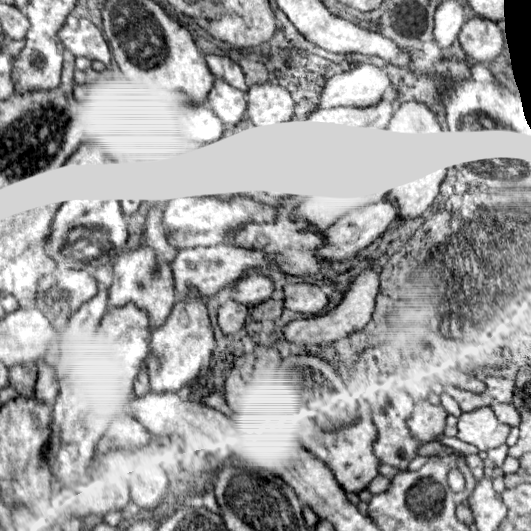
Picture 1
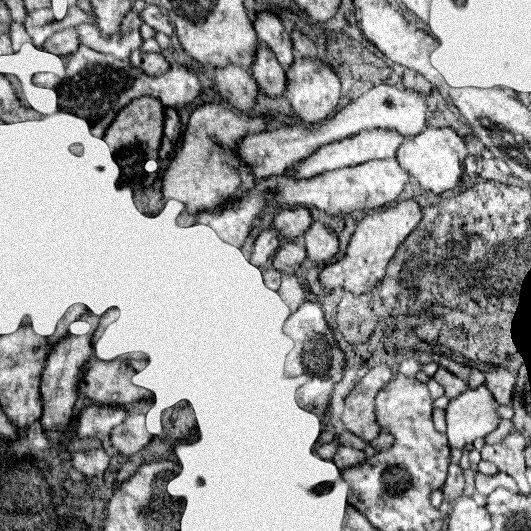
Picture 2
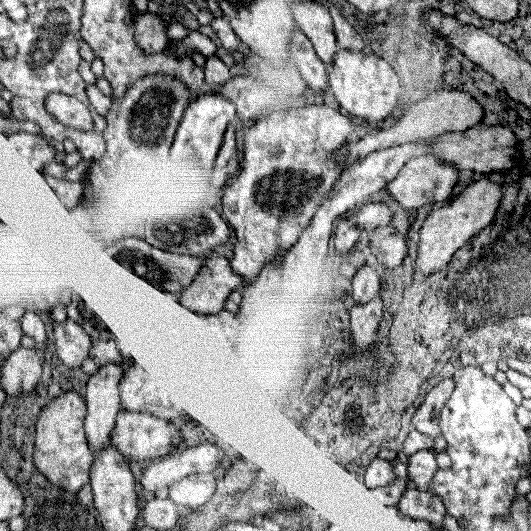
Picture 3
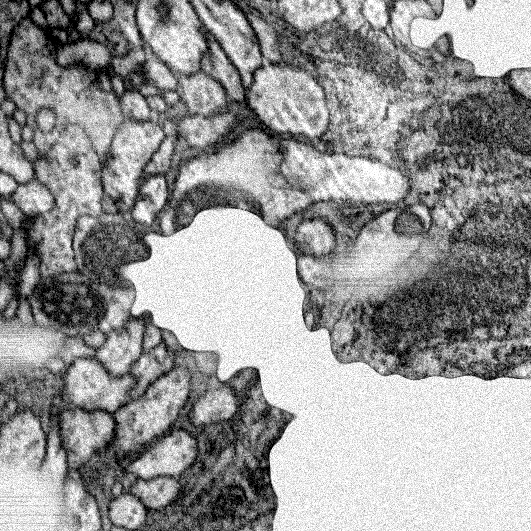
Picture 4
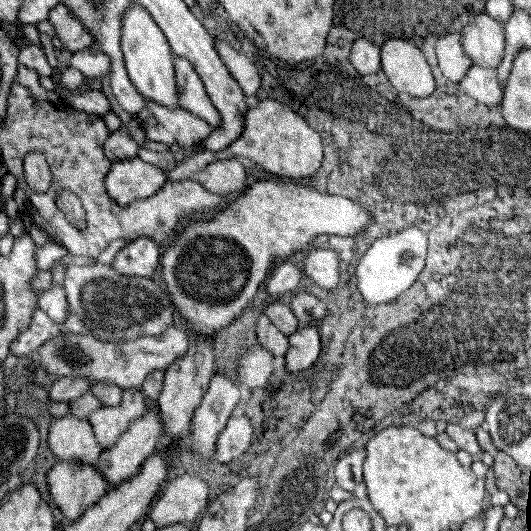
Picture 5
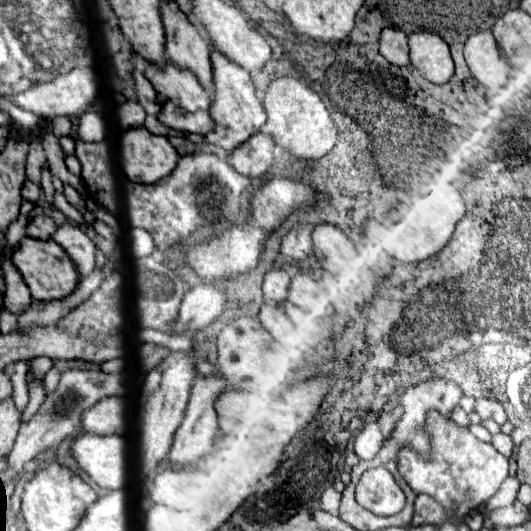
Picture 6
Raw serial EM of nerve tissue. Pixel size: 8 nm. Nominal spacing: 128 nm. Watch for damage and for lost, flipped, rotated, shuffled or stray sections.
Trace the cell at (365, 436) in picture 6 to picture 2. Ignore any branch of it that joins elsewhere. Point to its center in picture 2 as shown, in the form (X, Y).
(358, 418)

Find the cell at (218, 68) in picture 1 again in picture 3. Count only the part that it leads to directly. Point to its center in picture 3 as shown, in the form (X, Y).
(314, 18)

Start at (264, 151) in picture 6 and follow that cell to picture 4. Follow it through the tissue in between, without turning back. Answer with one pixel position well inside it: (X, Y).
(201, 132)

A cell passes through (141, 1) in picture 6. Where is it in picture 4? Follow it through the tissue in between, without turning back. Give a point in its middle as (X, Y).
(169, 26)

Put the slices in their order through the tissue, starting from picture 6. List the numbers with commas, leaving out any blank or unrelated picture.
6, 5, 4, 3, 2, 1

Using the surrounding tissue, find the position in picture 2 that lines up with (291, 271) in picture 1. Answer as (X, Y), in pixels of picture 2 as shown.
(318, 211)

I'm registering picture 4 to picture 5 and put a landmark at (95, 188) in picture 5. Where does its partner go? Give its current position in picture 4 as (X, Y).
(105, 135)

